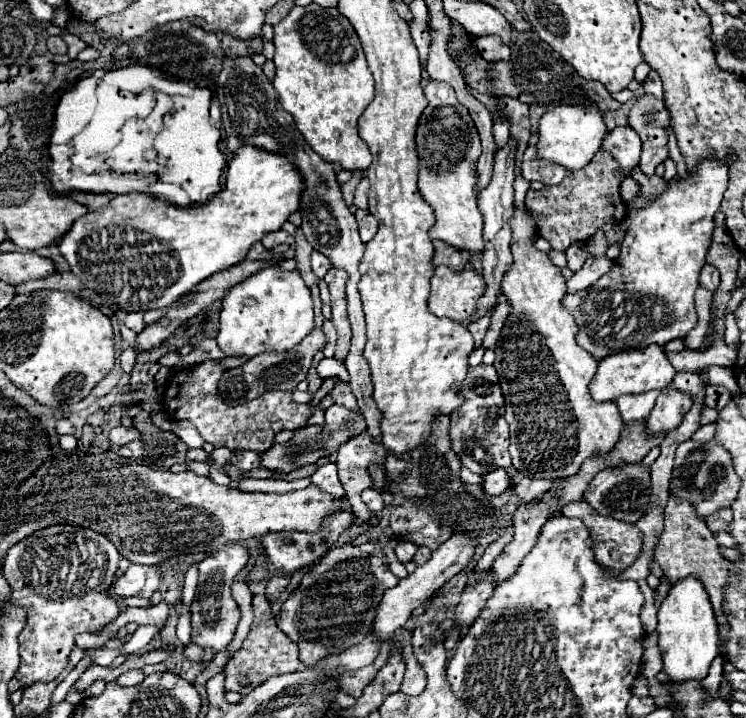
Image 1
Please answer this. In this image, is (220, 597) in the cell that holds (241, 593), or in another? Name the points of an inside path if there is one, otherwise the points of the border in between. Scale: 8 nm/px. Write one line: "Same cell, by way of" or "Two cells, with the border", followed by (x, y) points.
Two cells, with the border (226, 651), (228, 644), (230, 644), (232, 638), (236, 633), (237, 625), (241, 619), (241, 611), (231, 593), (231, 585), (234, 581)

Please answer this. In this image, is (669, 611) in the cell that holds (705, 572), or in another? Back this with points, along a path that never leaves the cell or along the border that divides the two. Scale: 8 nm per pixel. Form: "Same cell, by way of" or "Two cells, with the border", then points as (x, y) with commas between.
Two cells, with the border (672, 585), (689, 579), (689, 577), (694, 577), (699, 580), (699, 583), (703, 584), (719, 626), (719, 635), (722, 638)

